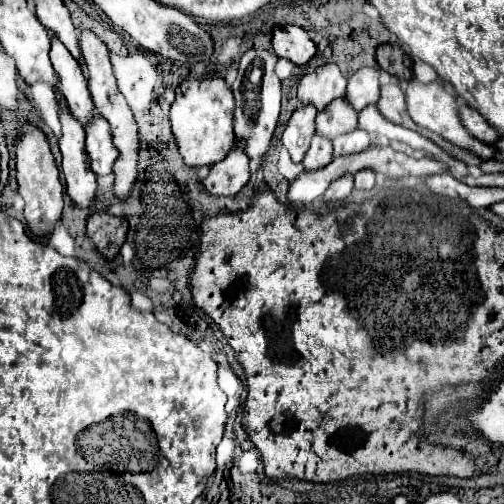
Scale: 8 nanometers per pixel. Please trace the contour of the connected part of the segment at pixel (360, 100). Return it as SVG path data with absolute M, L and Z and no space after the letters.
M363 67L351 75L347 81L345 99L355 111L361 111L369 103L375 103L379 99L379 71Z

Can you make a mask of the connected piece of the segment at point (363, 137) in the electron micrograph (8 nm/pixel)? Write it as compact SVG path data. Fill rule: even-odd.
M355 129L351 133L345 133L341 137L337 137L333 141L333 157L341 157L341 155L353 155L353 153L361 153L371 145L369 141L369 133L363 129Z

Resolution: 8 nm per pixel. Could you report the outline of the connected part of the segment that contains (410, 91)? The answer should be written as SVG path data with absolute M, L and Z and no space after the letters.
M411 81L405 89L405 97L407 97L407 111L411 115L411 119L419 125L419 127L425 127L437 135L441 135L445 141L457 145L459 149L465 149L481 159L491 159L493 157L493 147L491 145L483 145L479 141L475 141L469 133L465 133L465 127L461 125L461 119L459 119L459 113L457 113L457 103L455 103L455 97L449 95L441 83L433 81L429 85L423 85L419 81Z

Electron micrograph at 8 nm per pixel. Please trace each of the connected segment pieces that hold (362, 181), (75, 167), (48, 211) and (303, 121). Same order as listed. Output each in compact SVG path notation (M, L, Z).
M363 169L361 173L355 175L355 189L357 191L369 191L373 189L375 183L375 173L371 169Z
M63 97L59 103L59 119L63 125L59 147L63 153L61 169L67 183L67 195L77 207L89 209L95 203L97 177L89 167L89 155L85 151L85 131L69 113Z
M25 123L21 127L21 135L17 137L15 151L17 151L17 183L19 183L19 195L25 201L27 225L35 237L51 235L63 213L63 187L59 181L59 171L53 153L49 149L47 137L31 123Z
M313 105L299 107L291 115L291 119L283 131L281 141L283 141L285 149L289 151L293 163L301 163L309 149L311 137L315 135L315 115L317 115L317 109Z

